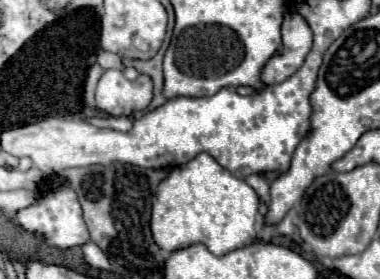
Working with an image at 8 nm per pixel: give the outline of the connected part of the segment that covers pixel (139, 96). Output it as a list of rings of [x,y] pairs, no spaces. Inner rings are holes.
[[[105,70],[97,84],[97,108],[109,116],[131,116],[147,110],[153,98],[153,80],[141,74],[137,80],[127,80],[121,70]]]

